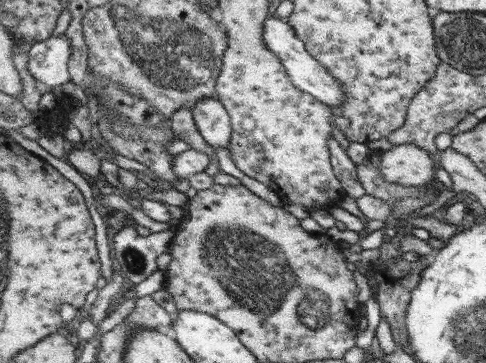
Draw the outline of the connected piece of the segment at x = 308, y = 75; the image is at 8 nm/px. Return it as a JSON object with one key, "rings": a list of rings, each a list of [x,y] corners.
{"rings":[[[268,18],[264,30],[264,39],[266,39],[267,47],[270,47],[276,56],[280,56],[284,70],[288,72],[288,77],[296,87],[330,106],[336,107],[345,102],[343,85],[328,72],[328,68],[312,56],[312,53],[307,50],[307,44],[296,35],[295,28],[288,21],[280,18]]]}

